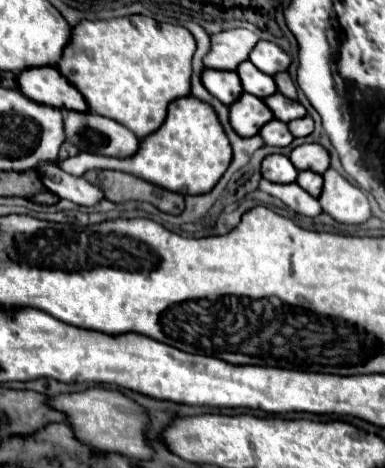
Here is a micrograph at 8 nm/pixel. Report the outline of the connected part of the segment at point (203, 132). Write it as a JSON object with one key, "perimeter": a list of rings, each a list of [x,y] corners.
{"perimeter":[[[188,95],[172,101],[168,107],[168,117],[158,131],[148,135],[140,143],[140,151],[130,159],[114,159],[92,153],[78,153],[76,157],[68,157],[58,161],[58,167],[70,175],[84,175],[90,169],[116,169],[124,173],[132,173],[140,179],[156,183],[158,187],[166,187],[168,191],[180,195],[202,195],[208,193],[224,175],[232,161],[232,147],[220,121],[208,103]]]}

